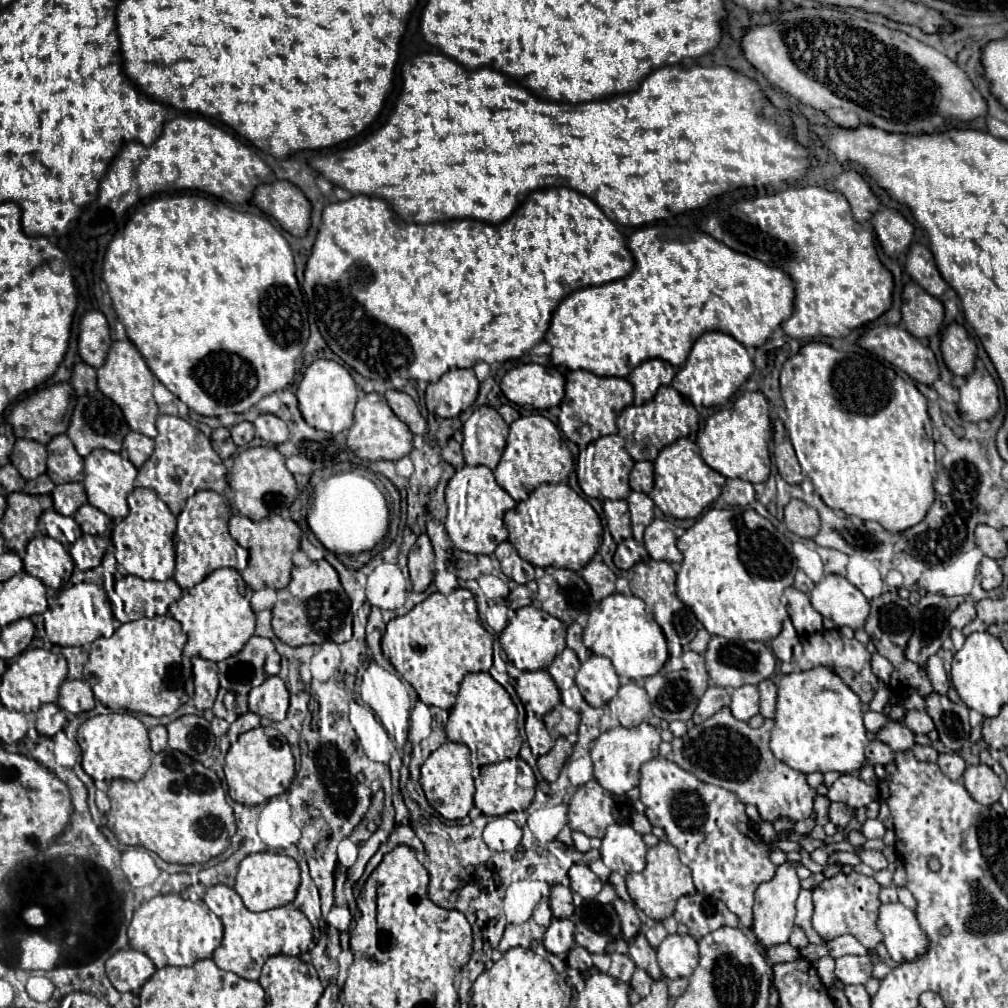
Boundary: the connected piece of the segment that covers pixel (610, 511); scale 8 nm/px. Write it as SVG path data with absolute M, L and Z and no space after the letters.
M606 500L604 502L604 514L608 520L608 530L612 532L614 540L632 538L630 512L628 512L626 500Z

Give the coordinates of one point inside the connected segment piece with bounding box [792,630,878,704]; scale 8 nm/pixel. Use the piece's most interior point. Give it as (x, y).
(848, 658)

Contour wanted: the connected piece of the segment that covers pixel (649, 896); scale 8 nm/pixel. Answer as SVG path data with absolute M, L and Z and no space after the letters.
M658 842L656 846L652 846L646 854L646 868L638 874L626 874L626 886L630 892L630 898L634 900L634 904L646 912L646 916L650 916L656 922L666 920L668 916L672 916L676 900L688 892L696 892L694 882L692 882L692 872L688 866L684 866L678 860L678 852L670 842Z

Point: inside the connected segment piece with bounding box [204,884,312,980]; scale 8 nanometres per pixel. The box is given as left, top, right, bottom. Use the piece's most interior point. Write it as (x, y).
(250, 938)

